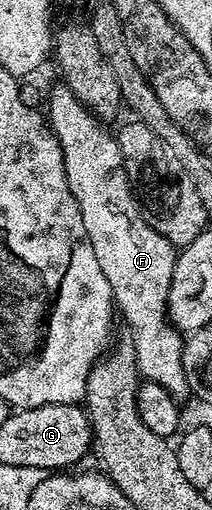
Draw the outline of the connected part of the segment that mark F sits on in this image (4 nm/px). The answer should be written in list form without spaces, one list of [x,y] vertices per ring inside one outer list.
[[[58,82],[50,92],[50,101],[47,102],[45,111],[48,113],[48,123],[51,132],[58,140],[60,150],[64,154],[64,170],[68,174],[68,190],[72,190],[72,198],[76,198],[76,206],[80,206],[80,218],[84,218],[84,230],[88,230],[88,242],[92,242],[92,250],[96,254],[96,262],[100,262],[100,270],[104,270],[104,278],[108,278],[108,286],[112,286],[112,294],[114,295],[114,303],[117,311],[126,319],[129,335],[134,337],[134,349],[136,350],[136,362],[138,363],[138,374],[142,380],[151,380],[160,386],[164,386],[164,390],[168,390],[168,394],[172,394],[175,400],[185,401],[185,396],[191,395],[188,386],[188,378],[184,374],[184,362],[182,361],[182,345],[184,343],[183,333],[179,332],[173,324],[170,323],[169,316],[166,315],[166,303],[168,302],[168,286],[172,286],[172,270],[176,259],[176,249],[174,245],[168,242],[168,238],[164,238],[160,234],[156,234],[156,230],[152,230],[152,226],[148,226],[148,222],[142,216],[142,209],[139,201],[136,199],[135,189],[130,183],[128,174],[124,170],[124,162],[120,154],[120,146],[117,139],[113,135],[106,133],[107,128],[96,116],[93,116],[85,106],[72,94],[72,90],[67,88],[65,84]]]

